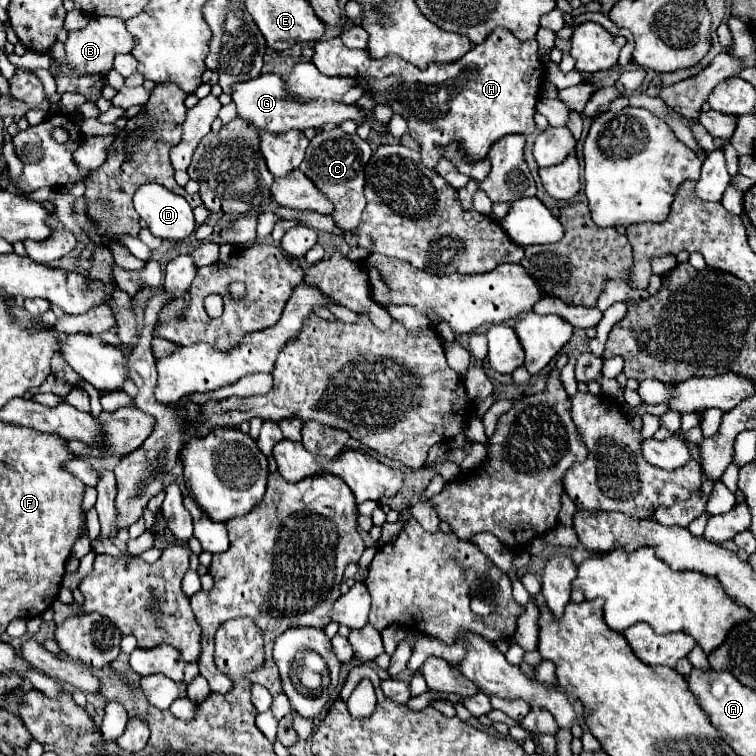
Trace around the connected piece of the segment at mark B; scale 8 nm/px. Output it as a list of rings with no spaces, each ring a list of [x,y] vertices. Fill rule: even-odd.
[[[94,17],[94,19],[90,19],[90,23],[84,29],[68,33],[68,39],[64,43],[66,57],[54,69],[50,69],[50,73],[52,73],[52,77],[58,77],[58,75],[102,75],[112,69],[112,61],[118,53],[130,53],[132,47],[134,47],[134,39],[122,19]]]

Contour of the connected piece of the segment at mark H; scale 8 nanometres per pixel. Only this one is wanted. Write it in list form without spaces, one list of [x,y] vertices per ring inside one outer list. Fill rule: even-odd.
[[[496,27],[484,43],[474,45],[456,63],[432,63],[424,71],[414,67],[412,63],[400,59],[398,55],[370,59],[368,51],[348,49],[338,37],[318,41],[314,47],[312,63],[324,75],[330,75],[330,77],[334,77],[334,75],[356,77],[360,83],[368,85],[368,97],[374,103],[394,105],[394,111],[408,119],[408,125],[410,125],[408,133],[420,143],[422,163],[428,165],[430,169],[436,167],[436,163],[442,157],[442,149],[454,139],[462,143],[462,149],[466,151],[468,159],[476,161],[476,159],[484,159],[488,155],[488,149],[496,139],[510,135],[510,133],[530,135],[536,129],[534,113],[536,113],[538,91],[540,91],[540,85],[544,79],[544,67],[540,65],[540,59],[538,59],[538,43],[536,43],[536,39],[518,41],[512,33],[508,33],[502,27]]]

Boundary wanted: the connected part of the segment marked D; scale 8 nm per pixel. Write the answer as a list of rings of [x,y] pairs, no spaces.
[[[144,183],[144,185],[140,185],[136,189],[136,193],[134,193],[134,209],[146,221],[152,235],[168,239],[168,241],[182,241],[182,239],[190,237],[194,233],[194,229],[196,229],[192,207],[188,205],[188,201],[184,197],[168,191],[166,187],[158,185],[158,183]]]

